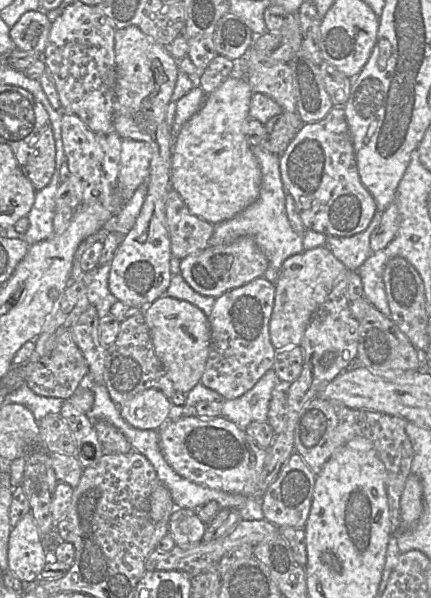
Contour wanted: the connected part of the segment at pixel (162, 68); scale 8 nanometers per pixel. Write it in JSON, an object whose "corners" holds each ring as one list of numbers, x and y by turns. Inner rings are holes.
{"corners":[[137,27,115,30,116,89,114,131,123,139,143,141,152,149,147,194,134,227,122,239,110,263,108,285,118,301,145,307,165,295,172,273,171,241,166,219,170,189,170,146,173,131,167,123,167,107,179,74,177,62,166,47,152,41]]}

